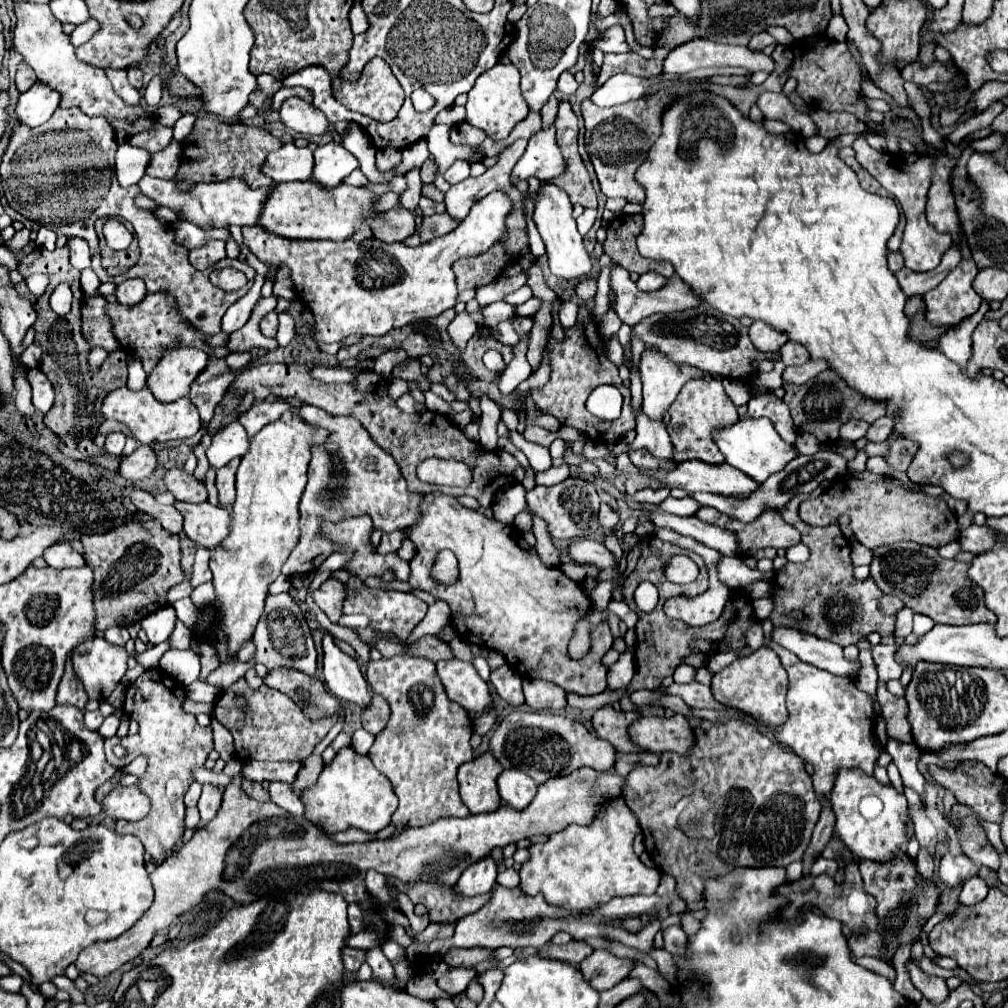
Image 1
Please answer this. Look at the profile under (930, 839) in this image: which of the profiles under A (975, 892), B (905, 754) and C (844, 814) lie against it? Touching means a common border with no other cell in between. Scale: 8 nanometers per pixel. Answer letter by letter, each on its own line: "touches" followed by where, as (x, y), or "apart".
A: apart
B: touches (915, 792)
C: touches (908, 813)

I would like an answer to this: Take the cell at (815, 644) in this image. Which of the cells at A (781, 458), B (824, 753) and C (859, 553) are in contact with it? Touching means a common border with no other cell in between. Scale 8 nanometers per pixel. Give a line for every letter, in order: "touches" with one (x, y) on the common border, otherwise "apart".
A: apart
B: touches (809, 662)
C: apart

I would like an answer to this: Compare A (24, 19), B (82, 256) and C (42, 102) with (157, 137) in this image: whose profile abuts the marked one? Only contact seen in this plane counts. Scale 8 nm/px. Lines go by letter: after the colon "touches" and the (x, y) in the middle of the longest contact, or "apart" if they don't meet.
A: touches (143, 130)
B: apart
C: apart

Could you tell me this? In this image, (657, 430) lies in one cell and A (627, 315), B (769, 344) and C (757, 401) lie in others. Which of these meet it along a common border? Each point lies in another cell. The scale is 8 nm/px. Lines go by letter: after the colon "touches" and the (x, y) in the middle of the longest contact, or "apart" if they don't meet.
A: apart
B: apart
C: apart

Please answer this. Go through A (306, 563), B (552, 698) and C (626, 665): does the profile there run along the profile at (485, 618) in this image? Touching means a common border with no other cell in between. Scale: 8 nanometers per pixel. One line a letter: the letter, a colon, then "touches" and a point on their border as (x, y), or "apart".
A: touches (418, 511)
B: touches (546, 680)
C: touches (606, 679)

